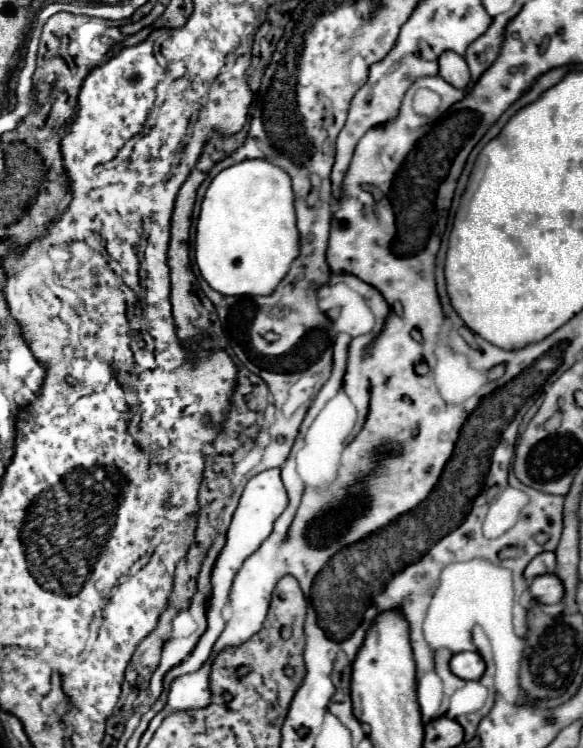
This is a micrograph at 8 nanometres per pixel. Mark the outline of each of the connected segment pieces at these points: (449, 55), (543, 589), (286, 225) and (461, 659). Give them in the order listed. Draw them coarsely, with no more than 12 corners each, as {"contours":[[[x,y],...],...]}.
{"contours":[[[445,51],[439,57],[439,75],[453,87],[469,83],[467,61]],[[555,575],[535,577],[529,591],[541,605],[563,599]],[[267,159],[207,187],[195,261],[221,295],[271,295],[299,255]],[[477,651],[455,653],[451,673],[477,681],[485,663]]]}

